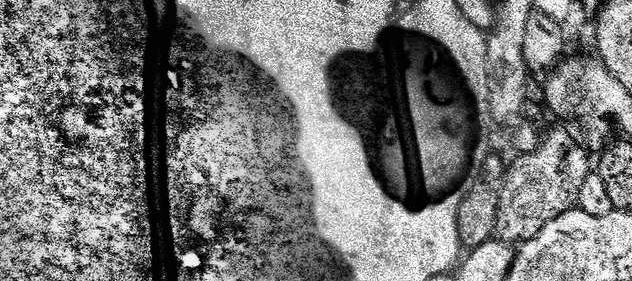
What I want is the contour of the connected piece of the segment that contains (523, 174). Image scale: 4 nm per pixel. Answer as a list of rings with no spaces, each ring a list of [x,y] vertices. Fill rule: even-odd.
[[[552,131],[541,138],[540,146],[529,155],[515,156],[513,163],[507,164],[504,173],[504,184],[500,190],[498,201],[498,221],[496,222],[495,238],[502,243],[519,245],[528,239],[538,237],[550,221],[558,221],[562,213],[577,210],[578,192],[582,189],[582,181],[590,174],[588,167],[588,155],[585,144],[579,138],[576,139],[568,131]]]

